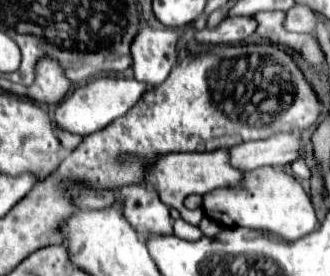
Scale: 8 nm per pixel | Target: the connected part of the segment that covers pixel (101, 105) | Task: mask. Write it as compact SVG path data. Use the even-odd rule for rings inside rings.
M95 78L93 82L87 82L83 86L77 86L55 110L55 122L79 136L89 136L93 132L103 130L109 126L115 118L125 116L143 96L145 86L135 80L125 78Z

